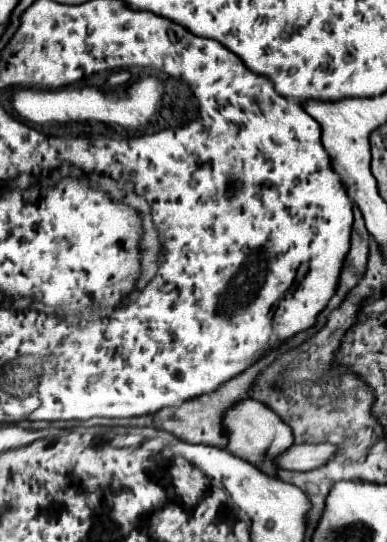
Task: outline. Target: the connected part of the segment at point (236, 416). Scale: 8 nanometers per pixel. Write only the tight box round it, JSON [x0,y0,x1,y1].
[224,398,292,476]

